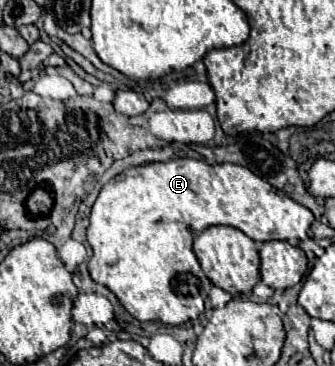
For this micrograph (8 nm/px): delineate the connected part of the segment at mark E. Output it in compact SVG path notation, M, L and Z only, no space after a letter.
M175 158L171 162L135 166L109 180L91 208L87 242L93 248L93 256L89 260L89 274L93 282L107 286L133 318L177 326L195 320L203 312L203 302L211 288L191 248L195 234L207 226L225 224L239 228L255 242L285 240L295 243L308 236L313 221L311 210L239 164L211 166L193 158Z

